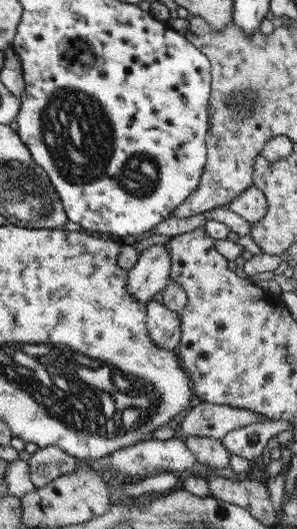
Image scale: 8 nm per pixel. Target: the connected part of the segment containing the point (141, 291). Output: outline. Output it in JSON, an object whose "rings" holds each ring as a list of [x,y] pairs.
{"rings":[[[160,241],[146,248],[132,269],[128,270],[125,288],[133,299],[147,304],[169,284],[171,269],[170,254]]]}

